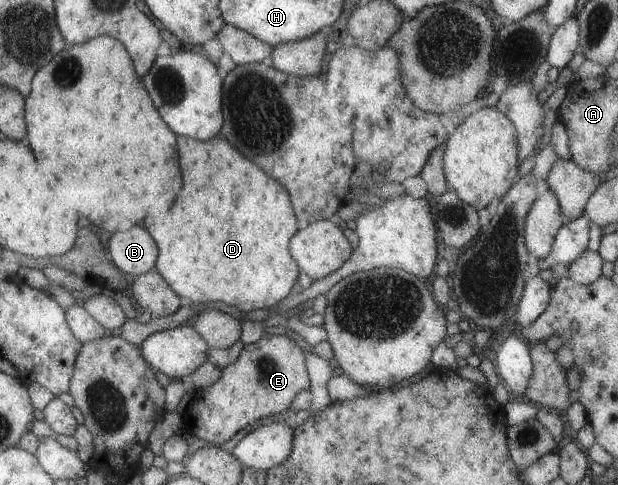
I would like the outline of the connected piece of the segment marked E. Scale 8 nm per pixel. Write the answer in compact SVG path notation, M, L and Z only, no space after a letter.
M264 334L260 340L246 343L238 358L232 364L222 368L219 378L212 386L204 387L198 391L194 400L182 414L183 432L185 435L202 438L206 444L214 446L222 444L254 420L288 410L290 402L301 390L308 390L308 375L306 375L303 350L286 335Z

